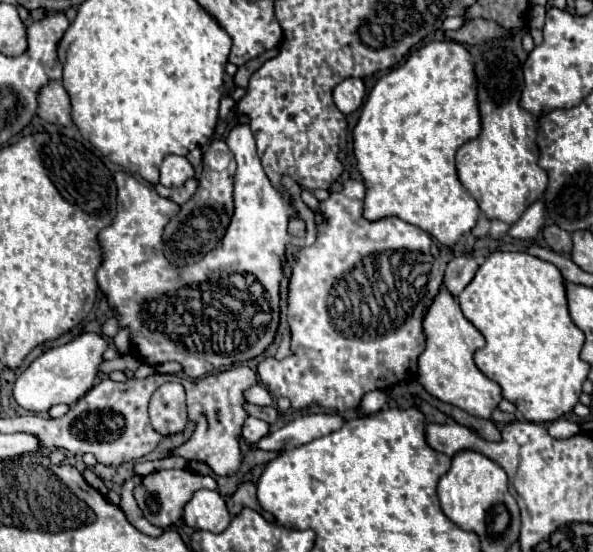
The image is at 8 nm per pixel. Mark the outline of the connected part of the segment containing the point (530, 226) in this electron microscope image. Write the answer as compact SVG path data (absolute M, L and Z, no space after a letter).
M537 200L537 202L531 204L531 206L525 210L525 214L509 228L509 234L511 234L513 238L523 238L523 240L533 238L533 236L537 236L537 232L541 230L543 222L545 222L545 202L543 202L543 200Z

